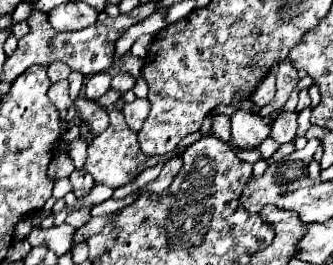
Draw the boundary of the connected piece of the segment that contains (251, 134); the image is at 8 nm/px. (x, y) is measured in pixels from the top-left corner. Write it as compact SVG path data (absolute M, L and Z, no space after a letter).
M237 109L231 117L231 135L241 149L257 149L261 141L265 141L271 135L275 117L267 115L255 115L243 109Z

